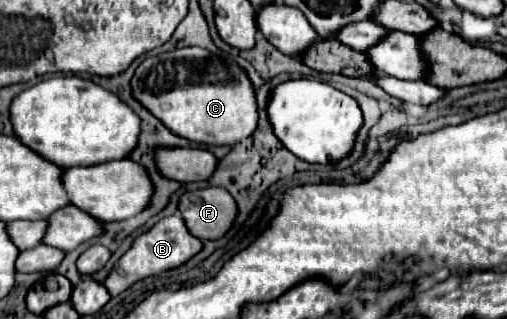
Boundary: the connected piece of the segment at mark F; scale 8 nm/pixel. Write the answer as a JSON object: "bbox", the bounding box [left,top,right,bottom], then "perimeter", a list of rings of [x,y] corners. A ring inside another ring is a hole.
{"bbox":[180,188,238,240],"perimeter":[[[224,188],[188,190],[180,198],[180,212],[188,230],[200,240],[222,238],[238,216],[238,204]]]}

